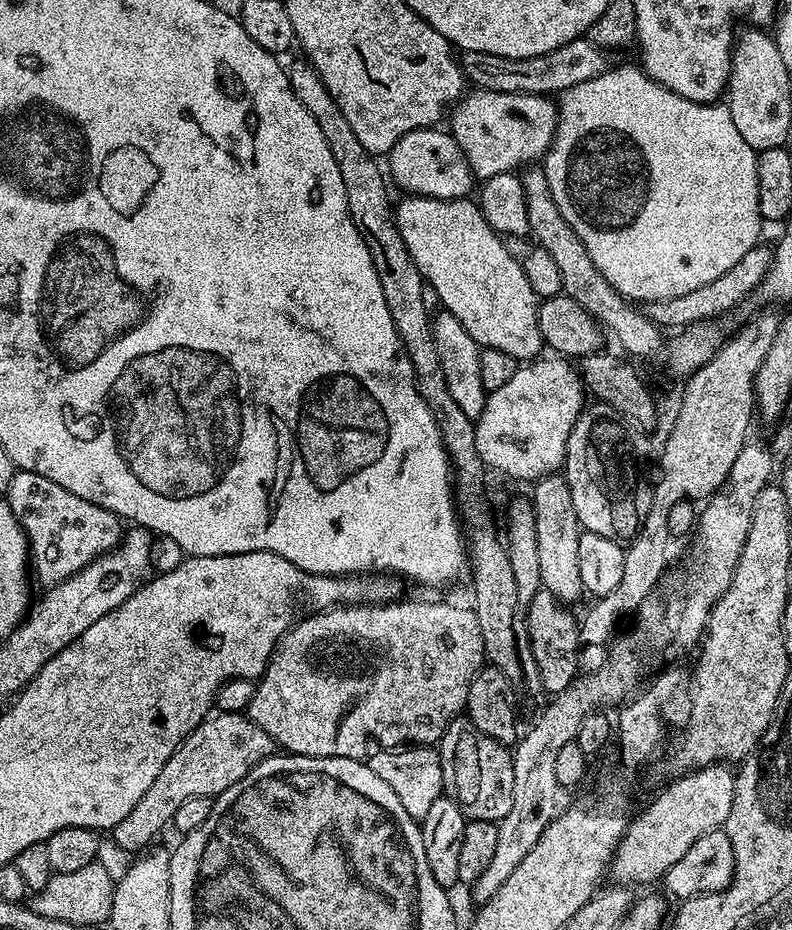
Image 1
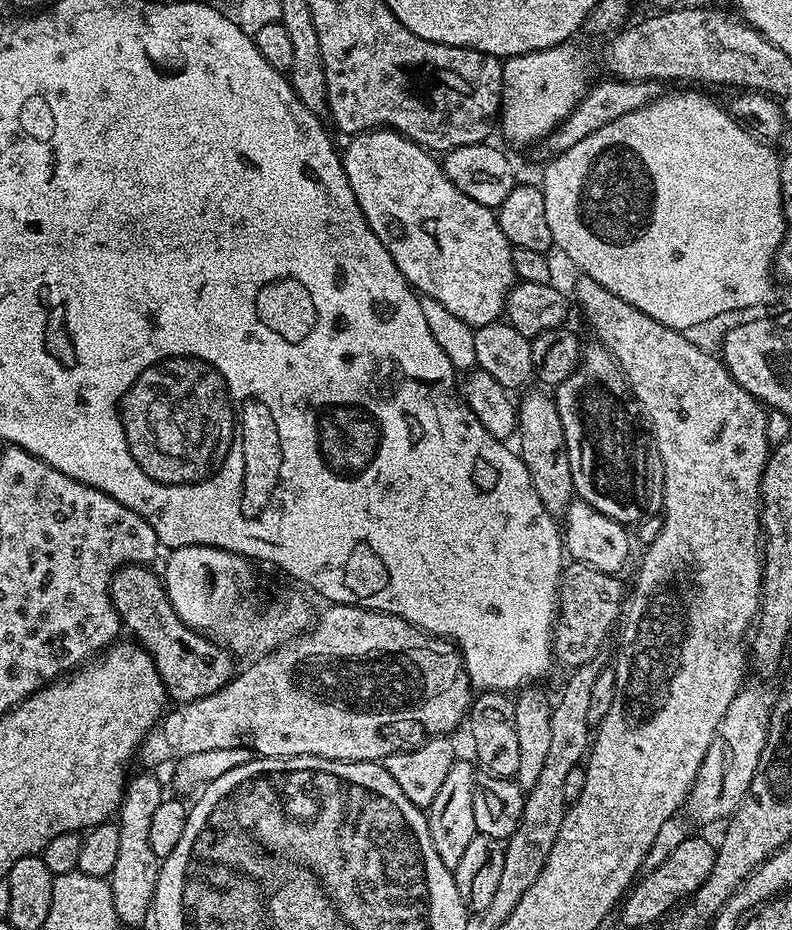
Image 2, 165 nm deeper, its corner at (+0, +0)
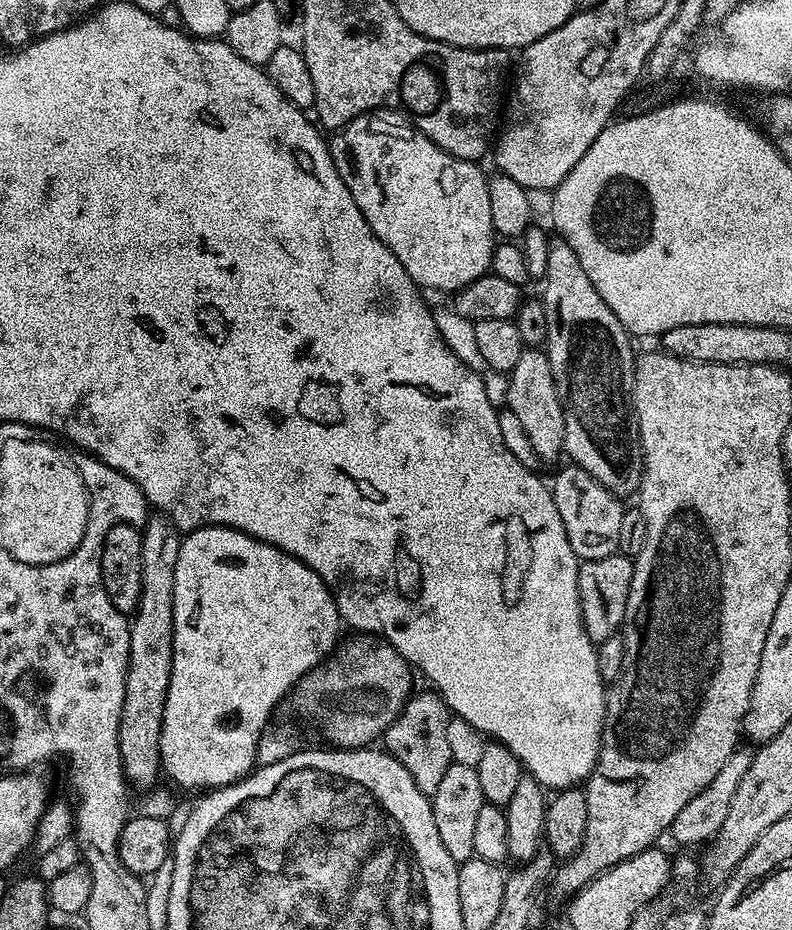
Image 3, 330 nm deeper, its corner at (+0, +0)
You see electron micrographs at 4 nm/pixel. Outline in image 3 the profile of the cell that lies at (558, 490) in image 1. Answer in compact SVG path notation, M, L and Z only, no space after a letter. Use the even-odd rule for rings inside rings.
M528 348L518 358L518 366L507 373L508 398L507 411L512 412L522 422L526 429L526 438L530 438L530 446L534 446L537 461L552 460L556 455L564 452L564 435L566 422L564 421L564 407L554 382L552 367L548 361L547 351L540 348Z

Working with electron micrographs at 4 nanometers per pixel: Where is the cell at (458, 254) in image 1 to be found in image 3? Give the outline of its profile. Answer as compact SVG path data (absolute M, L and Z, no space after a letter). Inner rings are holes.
M365 114L356 116L346 127L339 129L333 135L336 137L331 137L330 151L334 166L346 186L346 190L350 190L350 198L354 198L354 202L358 202L358 210L362 210L362 218L366 218L370 230L374 230L374 234L390 250L390 254L394 254L394 258L398 258L398 262L402 262L406 274L410 274L412 281L424 290L433 288L436 292L455 294L470 282L489 275L492 266L492 252L498 243L498 233L492 227L492 199L488 189L489 177L487 175L484 177L484 172L479 168L481 166L479 163L459 160L456 156L450 155L449 152L444 152L433 140L420 133L411 123L399 124L396 120L383 120L380 116L383 115Z

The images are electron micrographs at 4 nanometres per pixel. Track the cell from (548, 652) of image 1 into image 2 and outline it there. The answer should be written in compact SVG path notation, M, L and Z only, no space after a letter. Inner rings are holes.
M565 563L560 573L560 594L556 622L552 625L552 654L575 670L597 659L600 647L608 636L608 631L615 629L622 614L622 605L626 600L626 588L620 585L619 575L594 570L585 564Z

